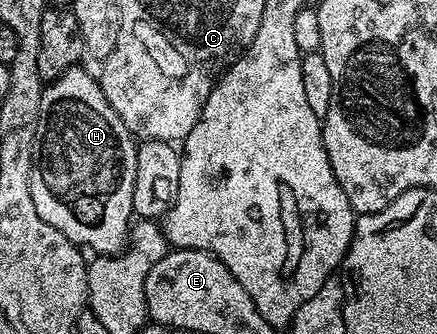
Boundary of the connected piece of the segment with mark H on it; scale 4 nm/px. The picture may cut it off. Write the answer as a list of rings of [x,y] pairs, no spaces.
[[[81,68],[69,69],[42,88],[39,123],[33,140],[31,199],[35,203],[35,211],[39,211],[39,219],[43,219],[43,223],[51,223],[51,227],[55,227],[55,231],[63,234],[68,241],[86,250],[94,249],[93,253],[97,255],[112,255],[126,244],[135,217],[133,192],[138,142],[123,119],[119,119],[115,107],[107,103],[100,80]]]

